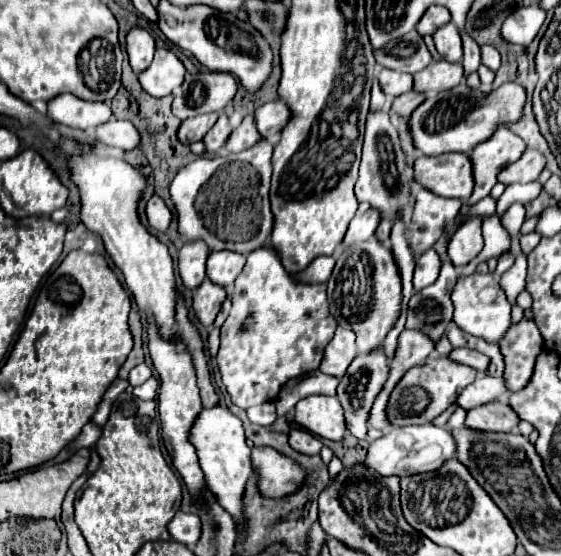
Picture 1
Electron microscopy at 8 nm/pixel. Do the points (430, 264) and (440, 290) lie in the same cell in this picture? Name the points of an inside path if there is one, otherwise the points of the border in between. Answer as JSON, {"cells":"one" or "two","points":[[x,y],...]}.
{"cells":"two","points":[[415,293],[436,282],[443,260]]}

